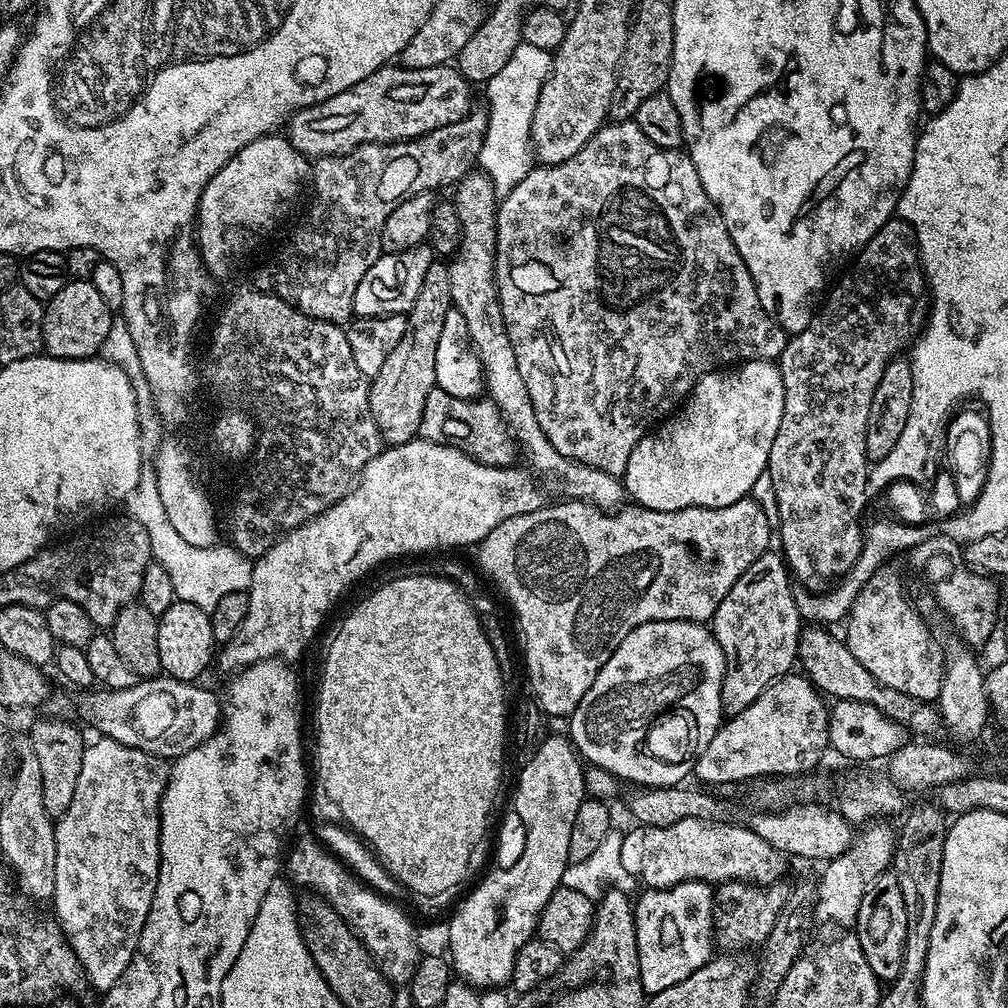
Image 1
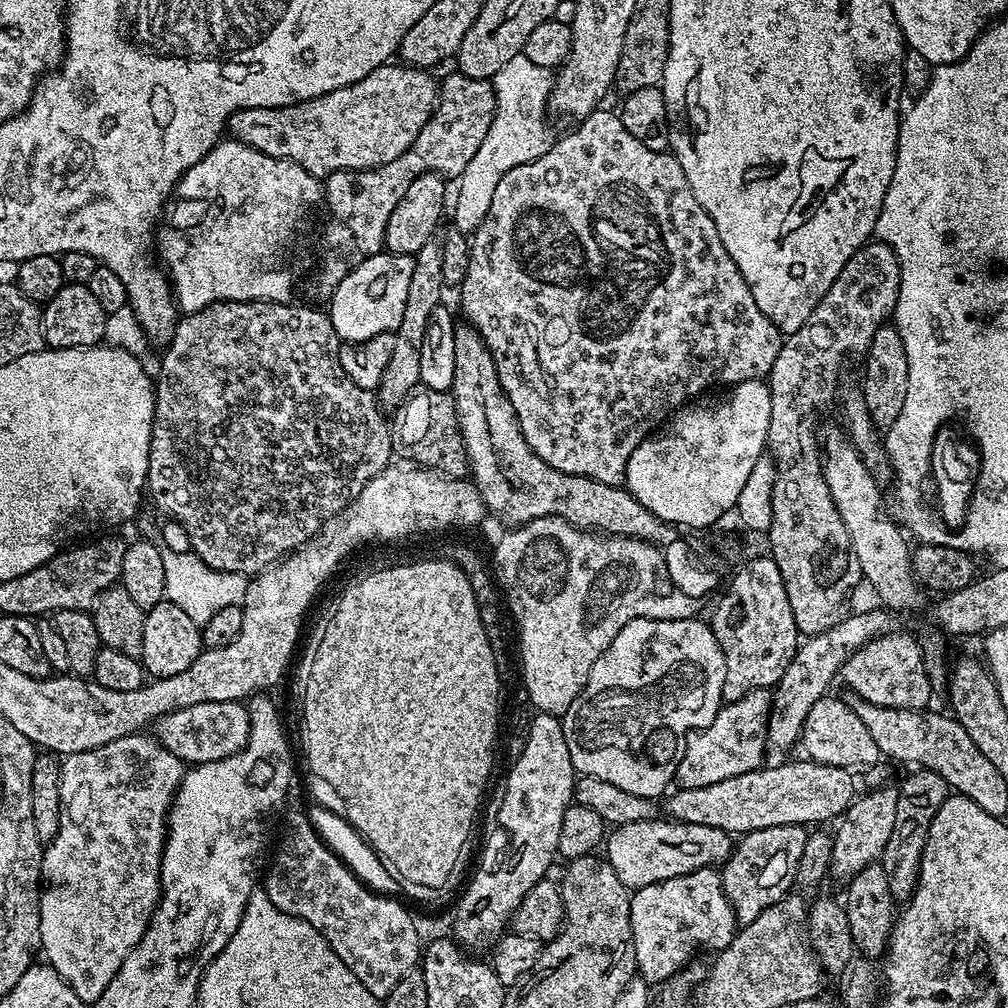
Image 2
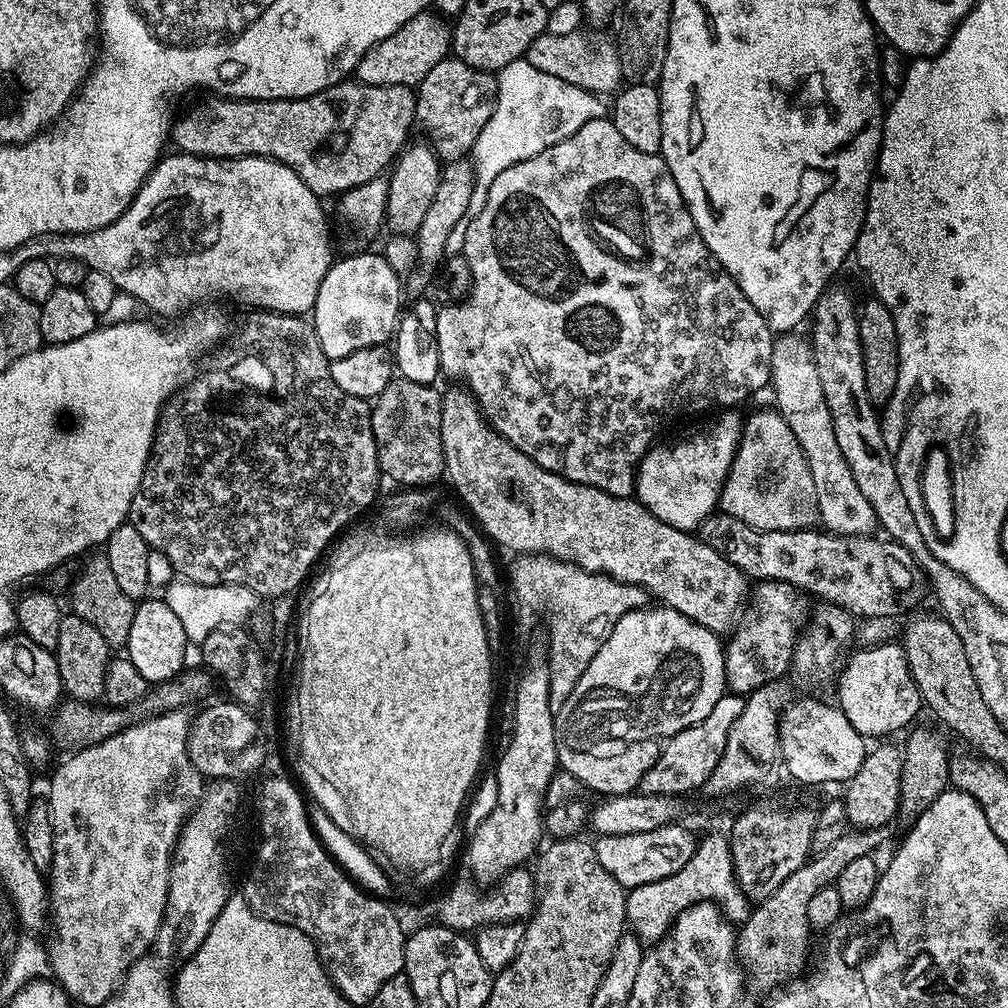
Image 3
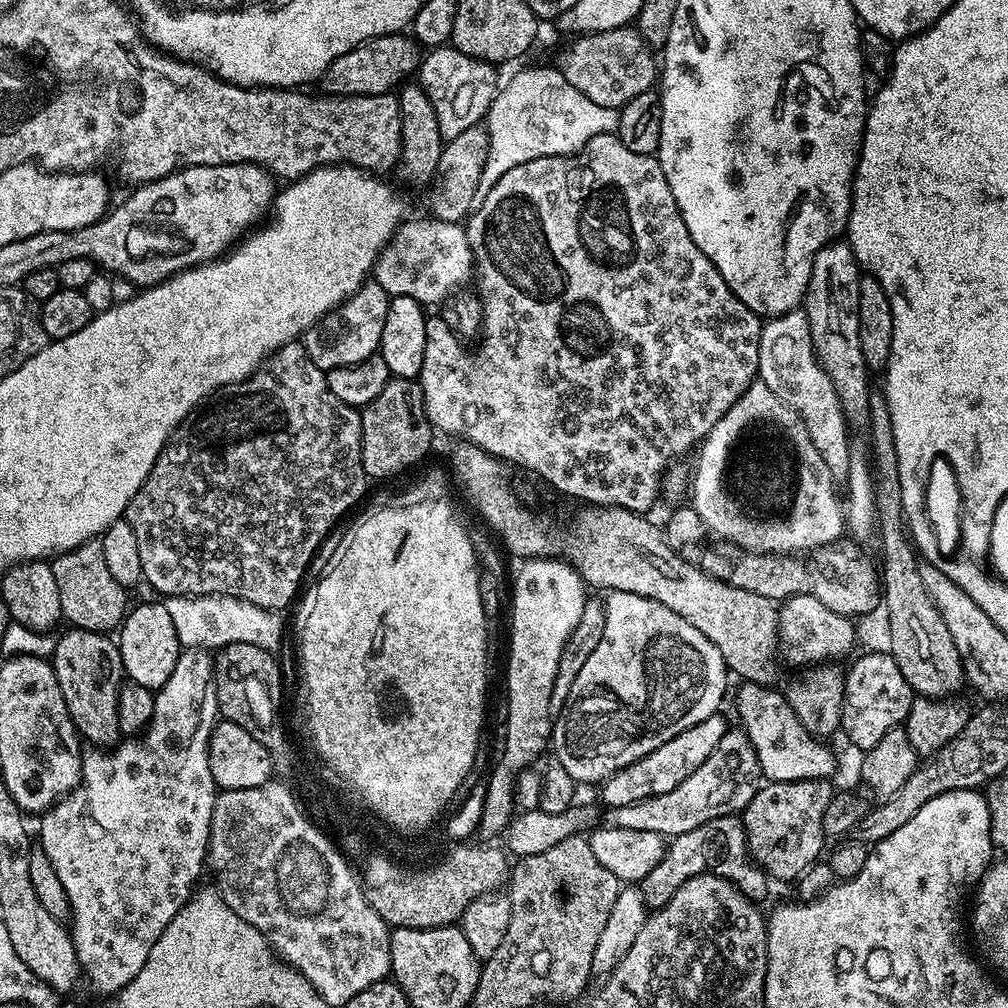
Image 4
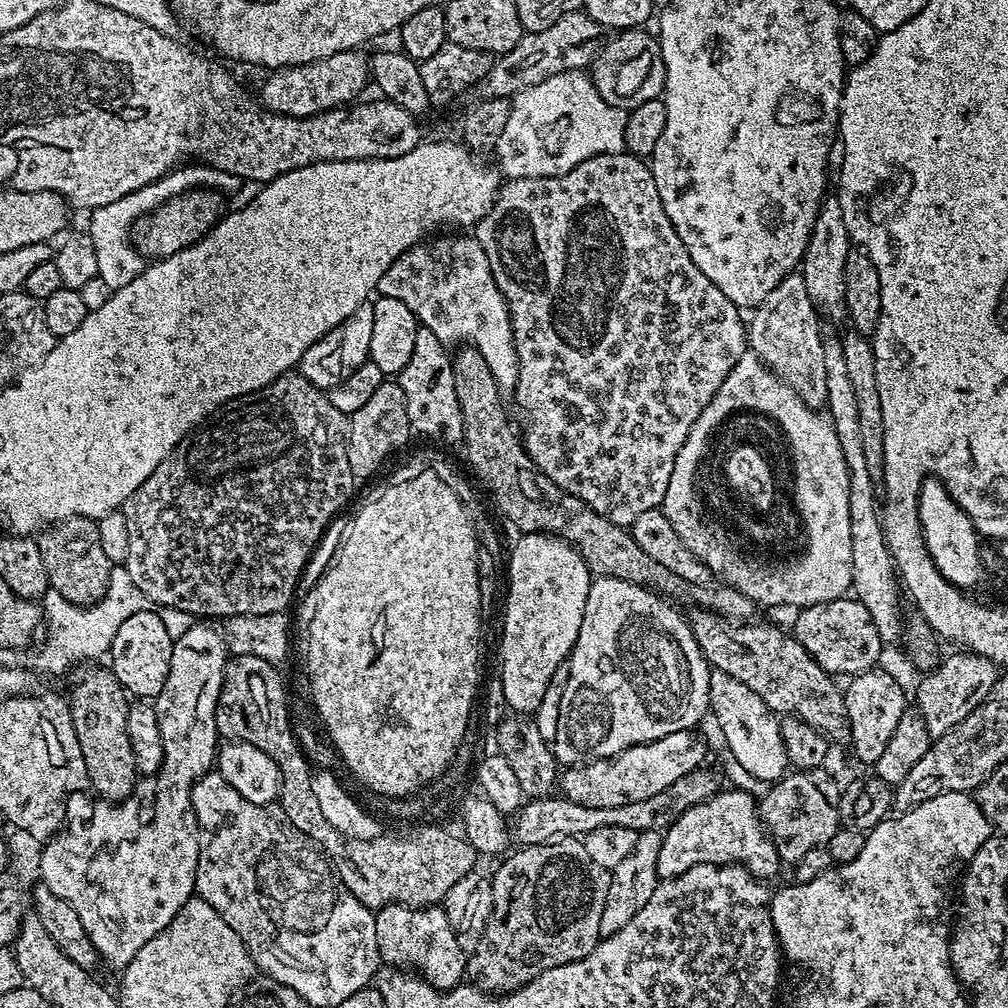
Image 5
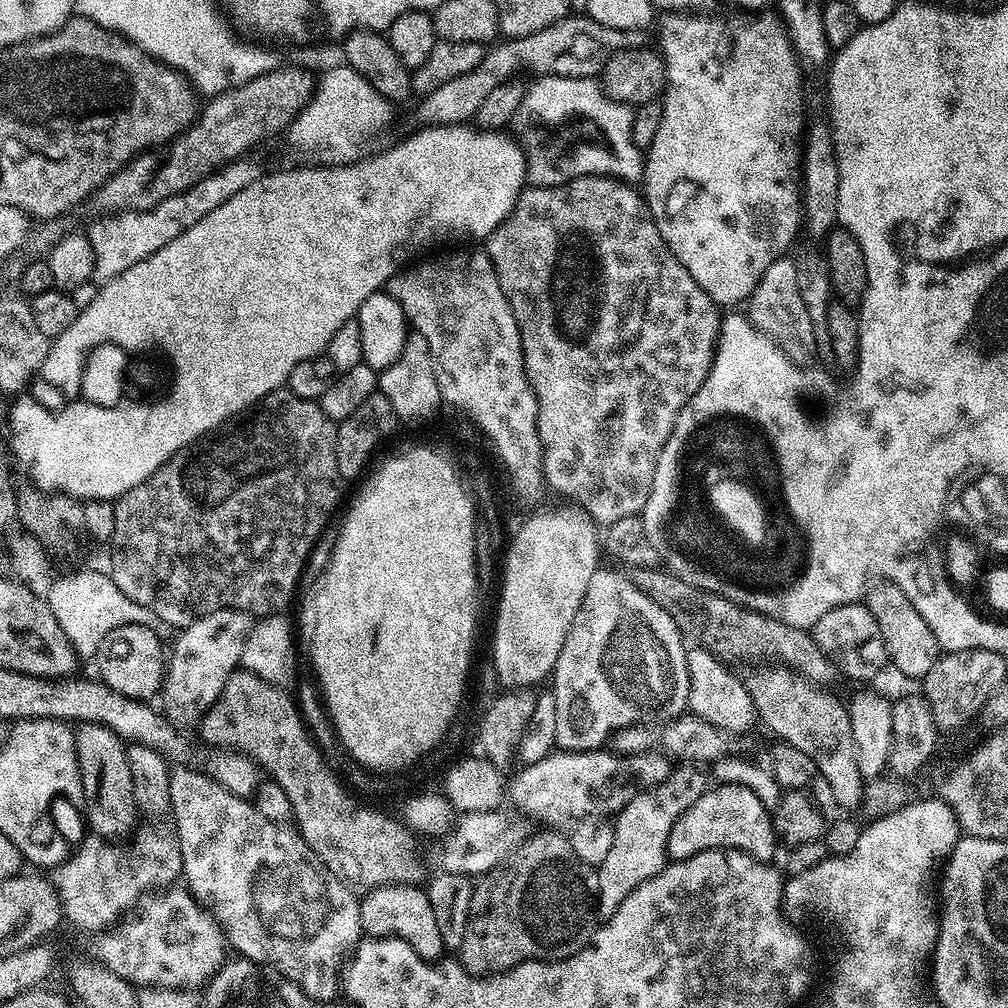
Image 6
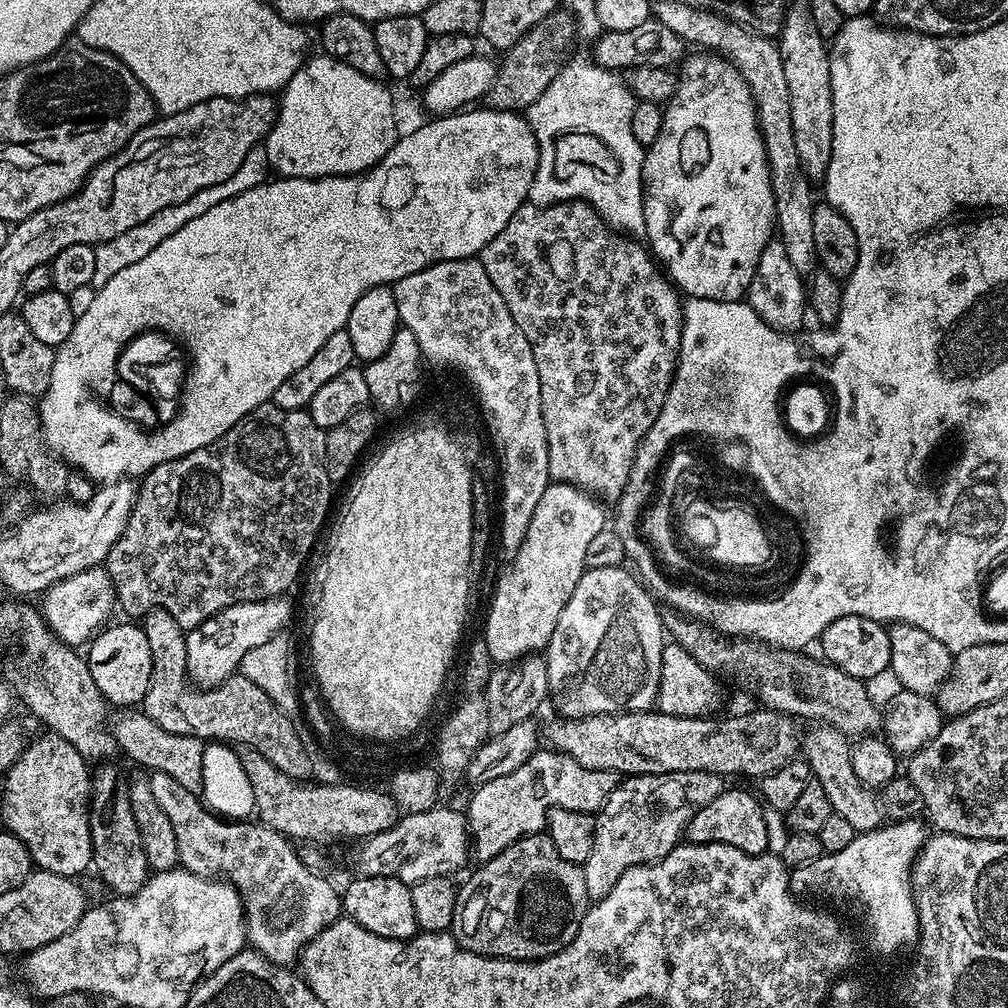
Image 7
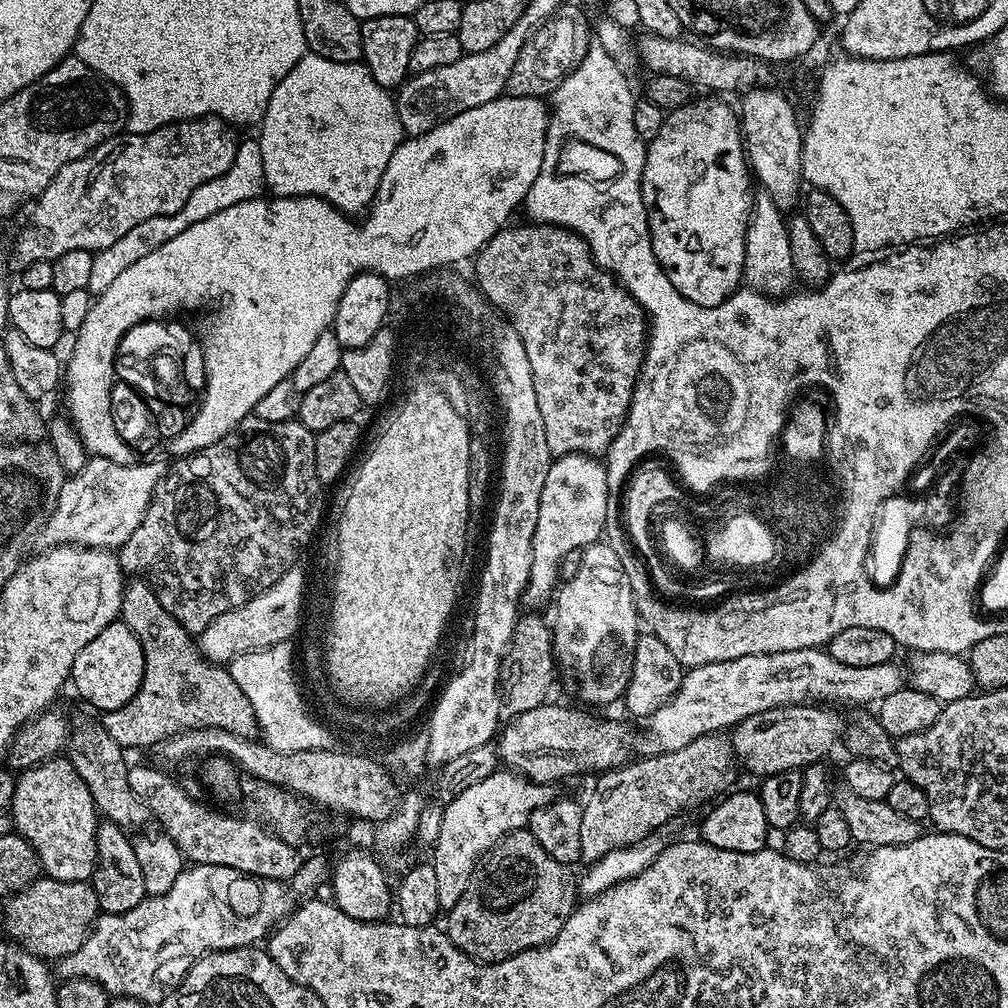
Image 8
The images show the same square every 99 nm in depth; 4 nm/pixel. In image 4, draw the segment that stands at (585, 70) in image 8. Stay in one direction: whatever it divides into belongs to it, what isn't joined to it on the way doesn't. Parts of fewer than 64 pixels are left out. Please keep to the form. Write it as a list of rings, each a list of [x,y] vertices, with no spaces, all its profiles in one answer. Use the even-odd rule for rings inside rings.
[[[559,67],[524,68],[508,85],[497,91],[494,102],[486,117],[486,127],[490,138],[490,150],[486,154],[486,170],[482,170],[482,179],[478,181],[478,197],[490,194],[494,182],[506,174],[506,170],[514,170],[514,166],[522,166],[522,162],[534,162],[534,158],[546,158],[559,155],[570,156],[590,138],[607,132],[615,133],[620,113],[615,108],[598,106],[598,102],[585,100],[582,93],[574,90],[570,82],[560,73]]]

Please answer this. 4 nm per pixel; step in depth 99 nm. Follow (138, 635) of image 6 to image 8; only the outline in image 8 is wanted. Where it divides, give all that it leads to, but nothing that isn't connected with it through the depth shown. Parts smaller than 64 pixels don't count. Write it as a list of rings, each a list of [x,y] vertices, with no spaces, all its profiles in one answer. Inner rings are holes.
[[[117,622],[106,626],[94,642],[82,646],[78,658],[74,658],[70,684],[76,687],[77,694],[86,703],[100,708],[101,713],[113,712],[136,696],[143,673],[144,659],[139,638],[123,622]]]

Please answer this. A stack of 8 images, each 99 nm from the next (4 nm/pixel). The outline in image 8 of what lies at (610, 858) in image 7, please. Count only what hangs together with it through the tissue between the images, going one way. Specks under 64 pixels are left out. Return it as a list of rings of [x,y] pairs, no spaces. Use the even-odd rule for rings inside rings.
[[[712,733],[696,738],[681,750],[607,769],[597,777],[596,790],[582,806],[580,860],[600,860],[616,849],[633,845],[657,833],[680,812],[727,793],[734,786],[736,768],[738,761],[731,741]]]

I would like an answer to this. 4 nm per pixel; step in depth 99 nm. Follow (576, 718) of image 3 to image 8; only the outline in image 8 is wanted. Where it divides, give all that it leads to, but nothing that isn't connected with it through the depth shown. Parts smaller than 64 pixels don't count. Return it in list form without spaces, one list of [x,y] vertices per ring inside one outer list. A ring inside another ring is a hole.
[[[606,542],[589,544],[583,554],[581,569],[574,578],[563,581],[554,600],[554,652],[561,661],[572,663],[580,692],[590,703],[612,704],[615,700],[617,703],[632,677],[632,656],[636,653],[642,621],[630,590],[632,580],[620,567],[618,554]]]

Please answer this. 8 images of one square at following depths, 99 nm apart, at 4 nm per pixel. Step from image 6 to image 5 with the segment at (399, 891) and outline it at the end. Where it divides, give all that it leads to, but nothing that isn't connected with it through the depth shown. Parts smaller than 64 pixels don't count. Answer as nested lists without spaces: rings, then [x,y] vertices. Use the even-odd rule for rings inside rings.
[[[387,904],[375,913],[375,918],[378,950],[385,965],[415,970],[421,980],[441,990],[454,988],[465,979],[466,953],[458,946],[454,930],[450,930],[443,907],[408,908],[404,904]]]

